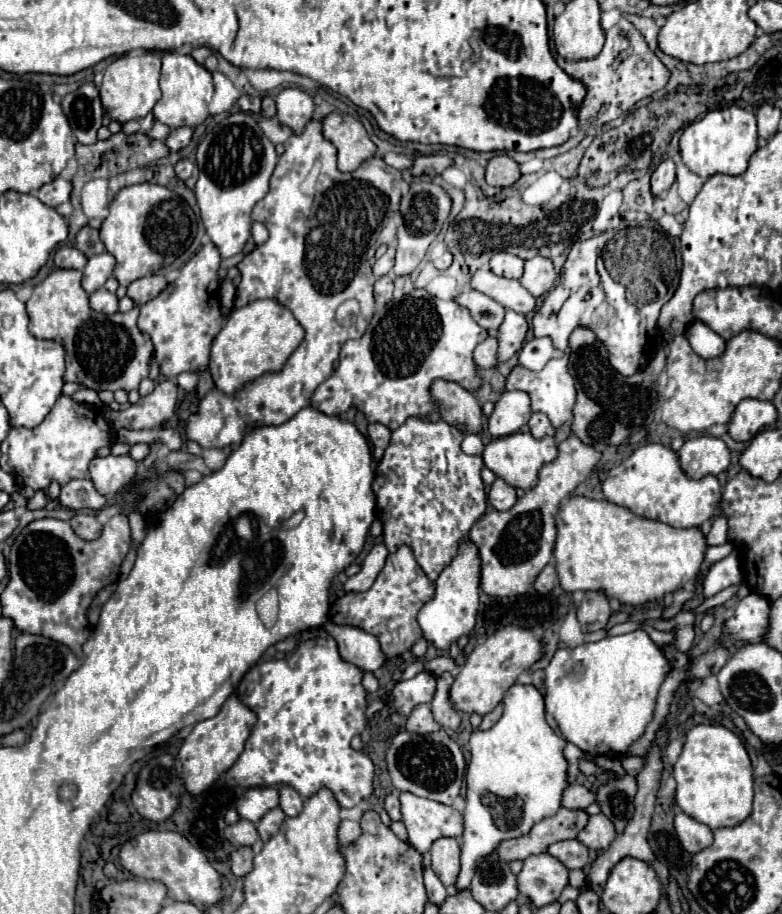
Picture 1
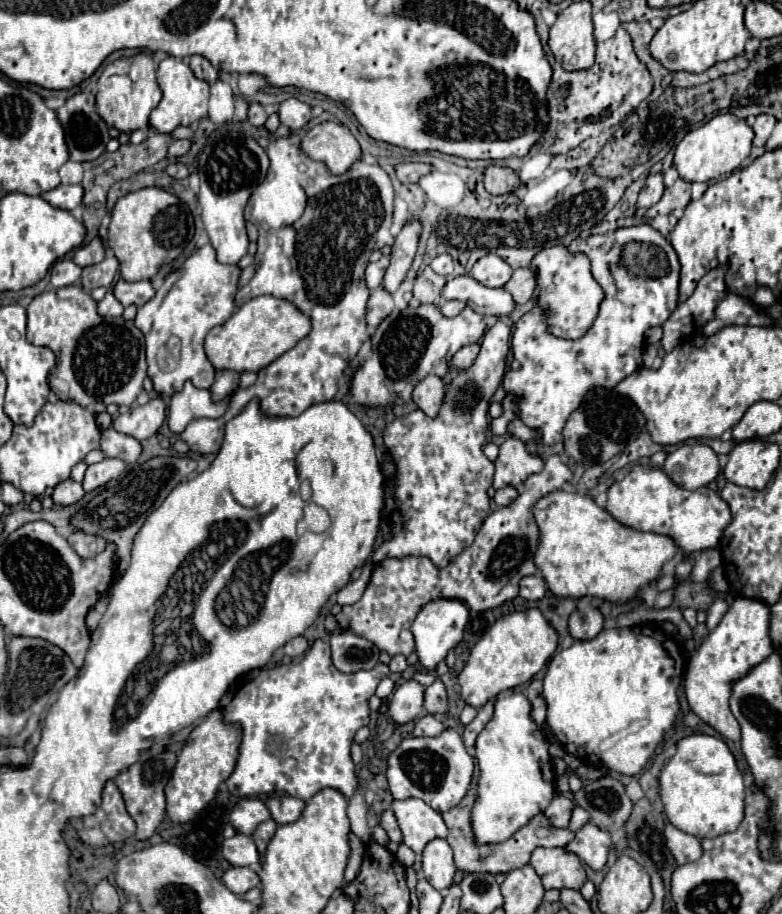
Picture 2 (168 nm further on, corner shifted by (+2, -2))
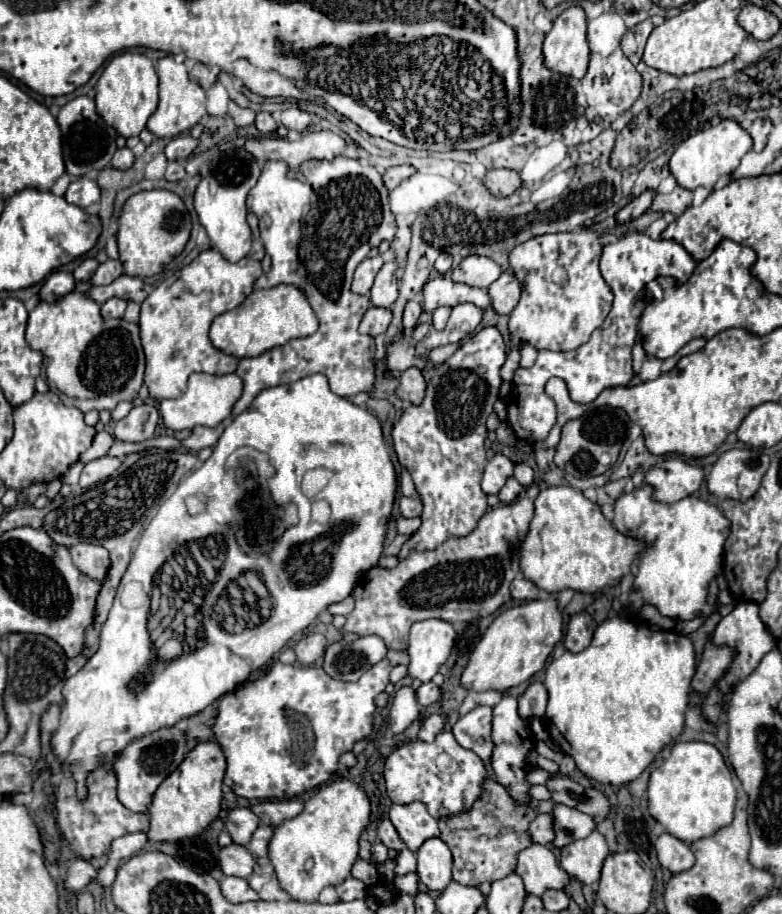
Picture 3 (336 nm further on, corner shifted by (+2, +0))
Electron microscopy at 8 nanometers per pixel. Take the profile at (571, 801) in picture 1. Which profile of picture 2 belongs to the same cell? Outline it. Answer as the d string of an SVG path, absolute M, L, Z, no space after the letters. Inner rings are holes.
M556 794L554 800L550 802L550 806L546 808L546 816L550 818L550 822L554 826L562 826L566 828L568 822L570 822L570 816L572 816L572 810L574 810L574 800L566 798L564 794Z

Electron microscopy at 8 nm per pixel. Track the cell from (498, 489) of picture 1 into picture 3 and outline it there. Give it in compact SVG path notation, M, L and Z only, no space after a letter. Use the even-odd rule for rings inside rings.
M508 478L506 484L502 486L498 498L500 498L502 504L510 504L510 502L514 502L520 496L520 492L522 492L522 486L518 484L518 480L516 478Z

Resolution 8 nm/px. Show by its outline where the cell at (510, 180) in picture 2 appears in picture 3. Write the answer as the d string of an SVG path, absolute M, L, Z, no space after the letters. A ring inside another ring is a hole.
M500 168L500 170L488 170L484 184L494 196L510 196L522 186L522 180L518 172Z

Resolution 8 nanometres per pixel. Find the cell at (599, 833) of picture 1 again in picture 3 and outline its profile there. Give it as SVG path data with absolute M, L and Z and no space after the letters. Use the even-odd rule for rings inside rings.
M592 832L590 836L576 840L560 850L560 866L566 874L582 884L594 884L600 880L602 862L608 856L606 840L600 832Z

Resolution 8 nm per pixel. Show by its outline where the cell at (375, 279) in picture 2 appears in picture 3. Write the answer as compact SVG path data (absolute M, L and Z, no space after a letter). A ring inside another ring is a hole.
M376 256L376 258L366 258L358 264L356 272L354 272L354 280L352 280L352 292L356 294L368 294L372 284L374 284L374 278L378 274L378 270L382 268L382 256Z

